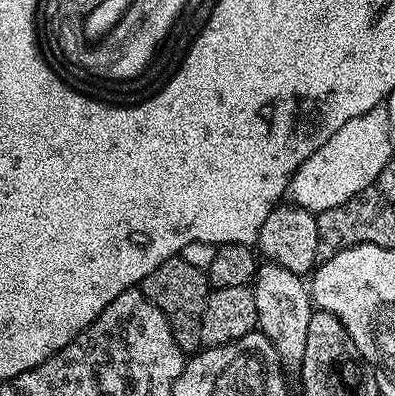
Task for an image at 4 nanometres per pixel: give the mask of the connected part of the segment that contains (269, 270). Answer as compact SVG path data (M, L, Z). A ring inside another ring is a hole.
M263 263L255 270L253 292L257 303L257 329L277 347L284 370L298 371L305 355L305 339L309 335L309 319L313 302L309 285L300 274L274 263Z

